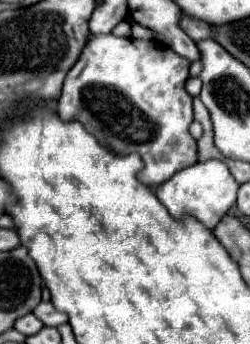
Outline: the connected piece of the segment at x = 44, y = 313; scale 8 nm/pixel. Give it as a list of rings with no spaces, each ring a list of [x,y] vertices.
[[[40,303],[32,313],[34,313],[46,327],[58,327],[58,325],[68,323],[68,315],[56,311],[52,303]]]

